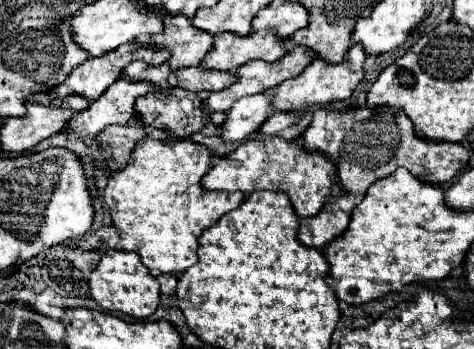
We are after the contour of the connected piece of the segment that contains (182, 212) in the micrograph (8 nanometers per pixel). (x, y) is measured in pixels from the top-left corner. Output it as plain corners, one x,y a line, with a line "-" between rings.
172,135
168,139
146,137
136,145
128,165
118,175
114,175
108,187
104,189
106,207
112,213
114,225
120,229
118,249
136,251
154,277
158,277
160,273
180,273
186,271
190,265
194,265
198,261
198,247
194,245
200,233
210,225
214,225
222,215
236,209
246,199
242,191
224,193
202,189
200,181
208,173
210,163
212,151
202,143
194,143
192,139
176,139

